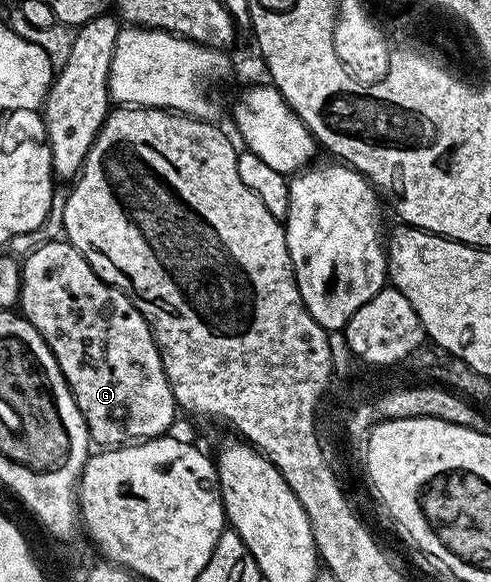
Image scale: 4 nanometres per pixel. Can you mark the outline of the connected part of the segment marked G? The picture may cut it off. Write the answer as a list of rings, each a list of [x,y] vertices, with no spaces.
[[[49,240],[44,242],[38,248],[28,250],[22,258],[20,268],[20,301],[18,310],[22,317],[36,329],[42,336],[42,340],[46,340],[46,344],[50,348],[50,352],[54,356],[54,360],[58,364],[58,368],[62,372],[62,376],[66,380],[66,384],[70,388],[70,392],[74,396],[74,400],[78,404],[78,408],[82,412],[82,416],[88,425],[88,436],[93,443],[97,442],[100,448],[115,448],[125,444],[138,442],[146,438],[158,438],[169,433],[168,430],[172,426],[172,421],[178,415],[178,407],[172,389],[168,383],[166,372],[162,368],[162,358],[160,349],[156,346],[156,341],[152,335],[152,329],[149,328],[147,320],[142,316],[142,312],[138,312],[136,305],[122,293],[118,288],[114,288],[110,284],[106,284],[106,280],[99,278],[94,272],[94,268],[90,268],[90,264],[82,256],[82,252],[78,252],[72,247],[71,242],[61,240]]]

